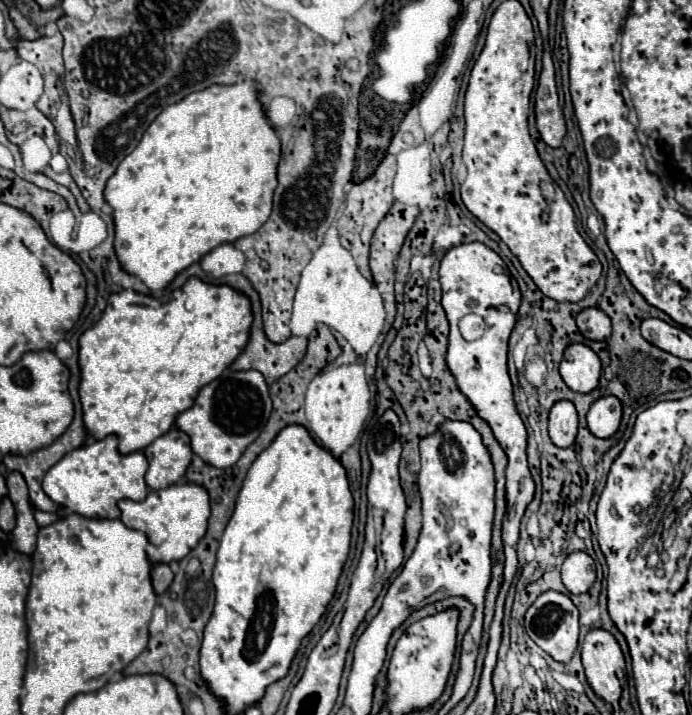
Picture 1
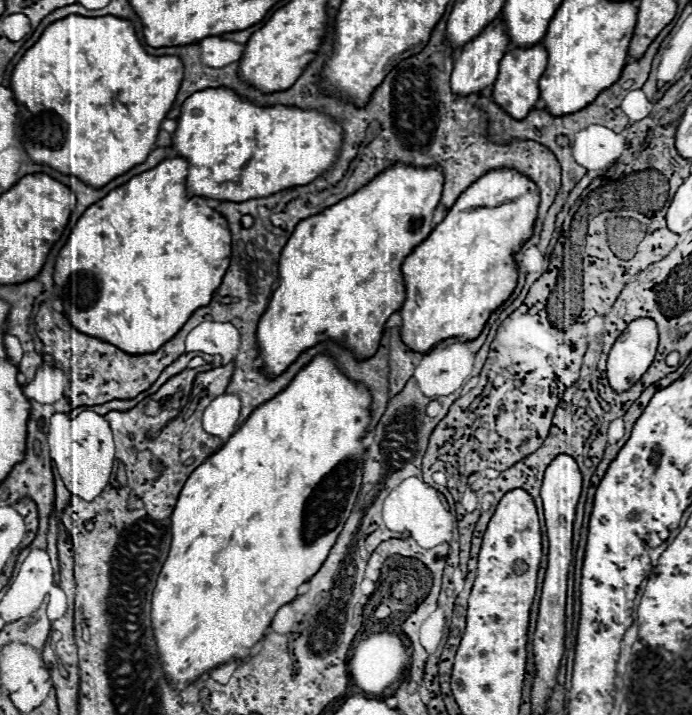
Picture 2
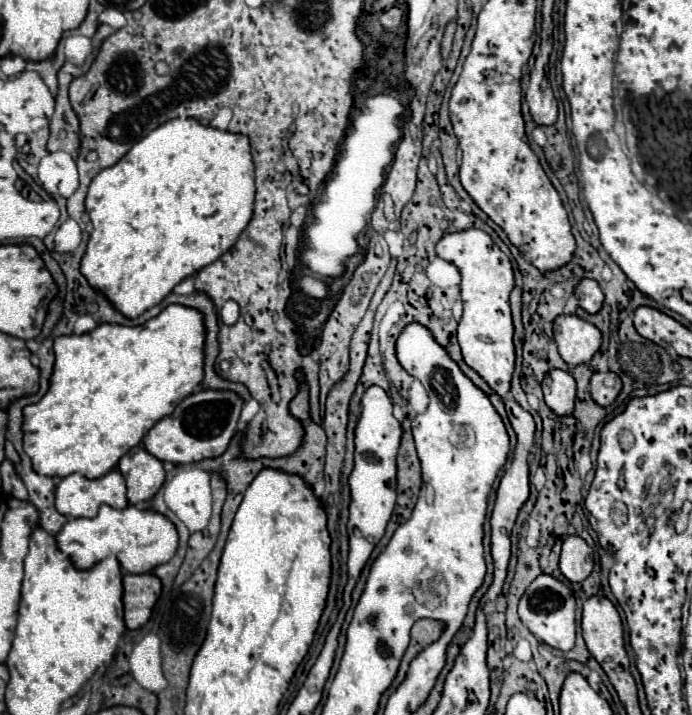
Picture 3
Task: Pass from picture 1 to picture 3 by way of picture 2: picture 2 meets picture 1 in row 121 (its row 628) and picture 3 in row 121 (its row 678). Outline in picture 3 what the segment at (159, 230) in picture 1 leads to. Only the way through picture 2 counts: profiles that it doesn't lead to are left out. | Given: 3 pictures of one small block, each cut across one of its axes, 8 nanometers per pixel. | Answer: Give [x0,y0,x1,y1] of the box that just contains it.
[80,118,254,320]

